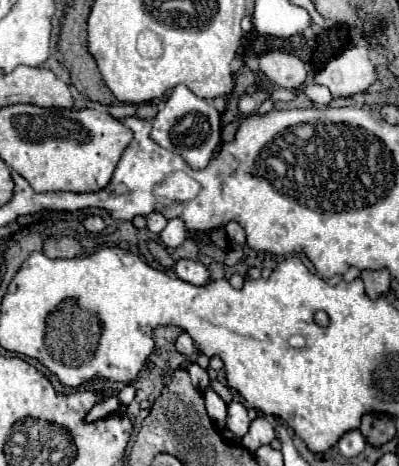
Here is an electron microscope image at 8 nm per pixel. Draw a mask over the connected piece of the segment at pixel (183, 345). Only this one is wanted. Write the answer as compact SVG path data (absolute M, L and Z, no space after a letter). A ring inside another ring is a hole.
M183 332L183 334L177 338L175 346L177 346L177 352L181 352L181 354L185 354L185 356L191 356L191 354L195 352L195 344L193 344L193 340L191 340L191 336L189 336L187 332Z

